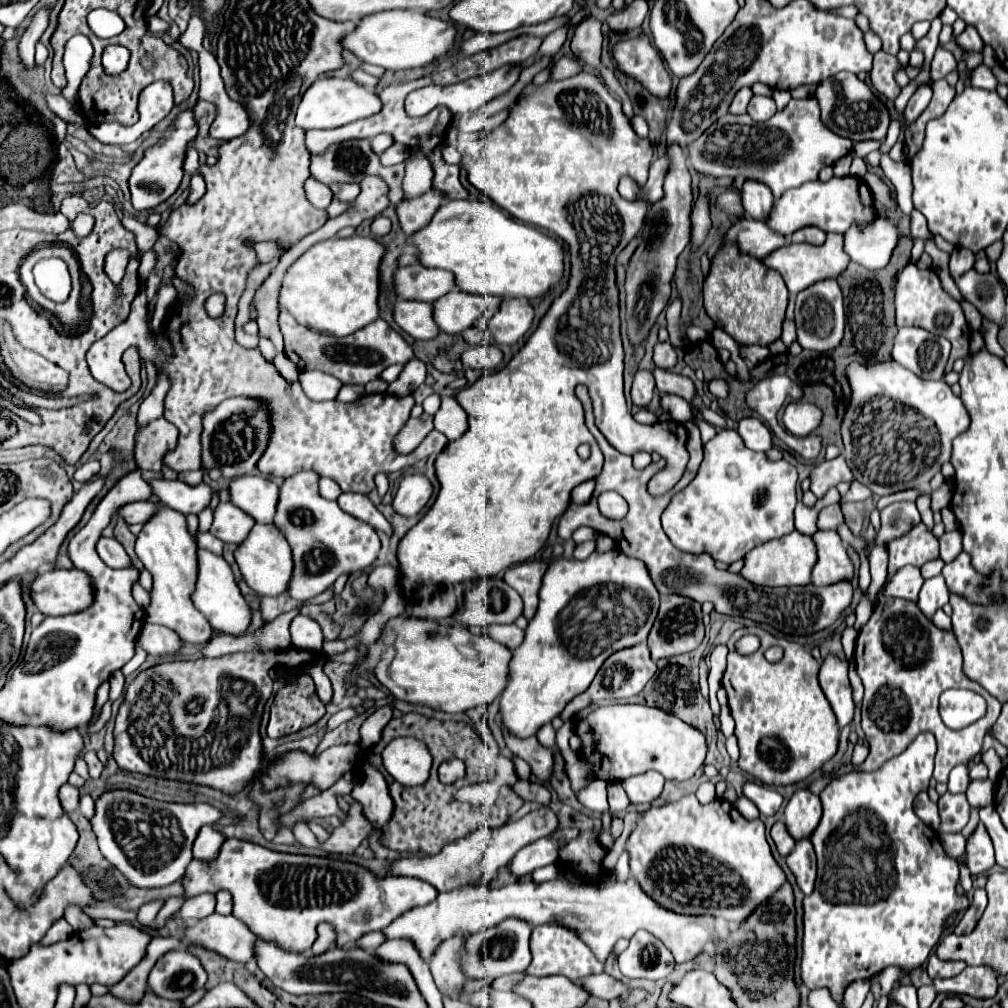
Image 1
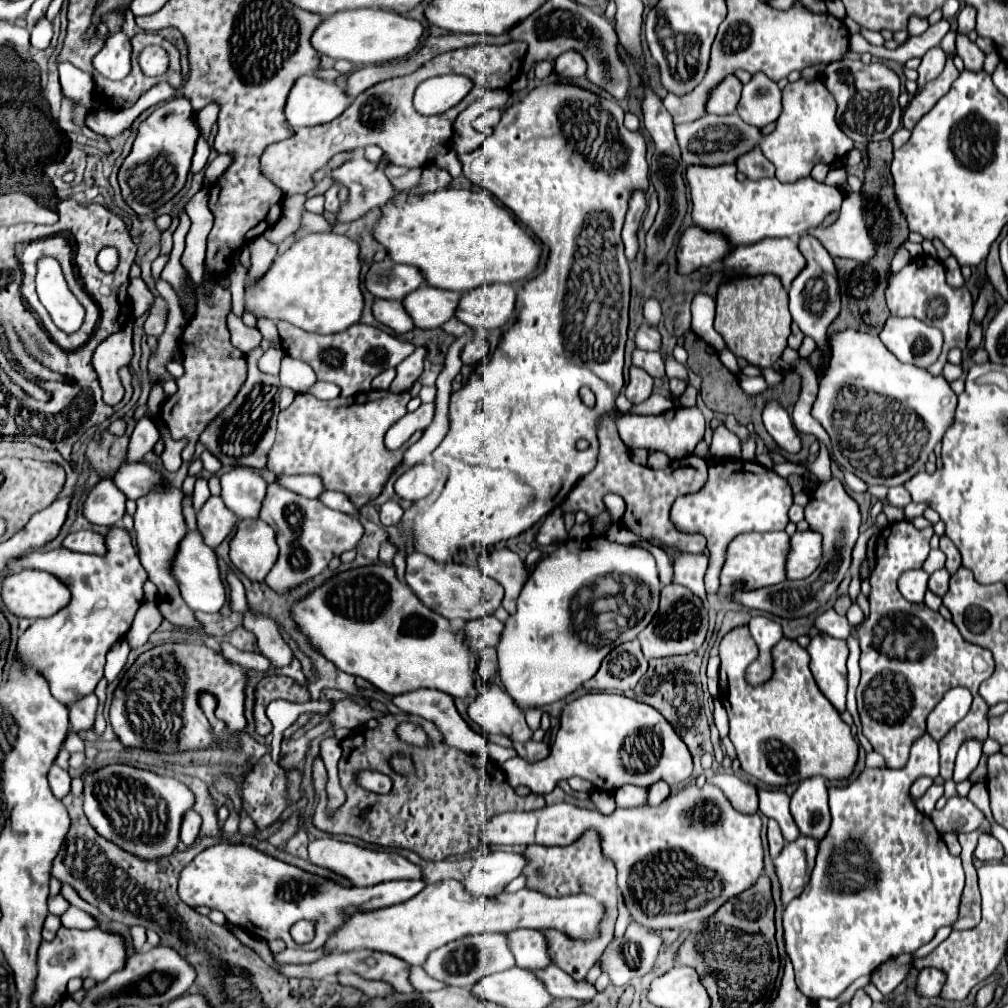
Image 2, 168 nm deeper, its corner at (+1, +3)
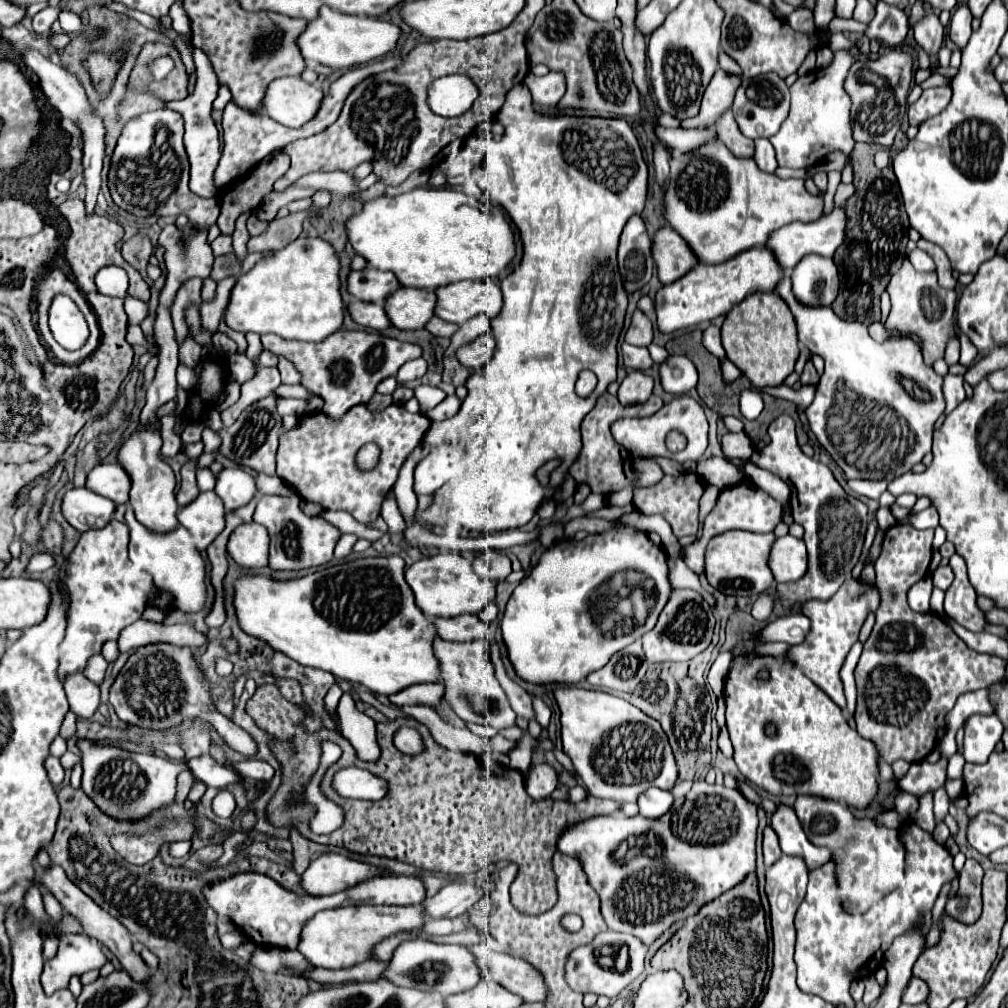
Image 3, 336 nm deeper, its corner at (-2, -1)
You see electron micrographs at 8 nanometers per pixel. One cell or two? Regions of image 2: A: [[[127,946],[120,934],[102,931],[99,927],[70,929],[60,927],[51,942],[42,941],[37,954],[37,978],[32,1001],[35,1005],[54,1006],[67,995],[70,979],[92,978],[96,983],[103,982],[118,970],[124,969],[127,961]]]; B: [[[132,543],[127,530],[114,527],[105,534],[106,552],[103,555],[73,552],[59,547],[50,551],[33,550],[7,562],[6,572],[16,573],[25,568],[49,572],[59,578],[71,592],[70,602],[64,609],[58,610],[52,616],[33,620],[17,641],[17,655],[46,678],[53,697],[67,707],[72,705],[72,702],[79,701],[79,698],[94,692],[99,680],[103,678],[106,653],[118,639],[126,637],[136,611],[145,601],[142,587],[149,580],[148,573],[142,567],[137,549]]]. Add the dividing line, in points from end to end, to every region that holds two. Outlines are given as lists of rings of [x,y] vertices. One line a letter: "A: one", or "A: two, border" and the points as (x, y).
A: one
B: one

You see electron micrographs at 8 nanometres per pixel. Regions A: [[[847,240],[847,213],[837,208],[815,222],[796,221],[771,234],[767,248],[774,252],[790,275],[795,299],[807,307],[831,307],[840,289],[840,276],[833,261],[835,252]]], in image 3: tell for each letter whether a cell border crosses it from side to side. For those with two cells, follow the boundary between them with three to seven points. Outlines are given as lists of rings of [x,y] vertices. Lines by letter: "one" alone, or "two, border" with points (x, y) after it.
A: two, border (831, 258), (818, 253), (808, 253), (788, 272)

